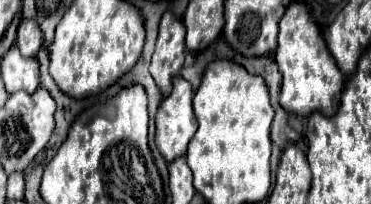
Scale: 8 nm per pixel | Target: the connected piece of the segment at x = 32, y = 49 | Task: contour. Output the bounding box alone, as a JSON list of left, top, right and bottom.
[16,19,42,57]

